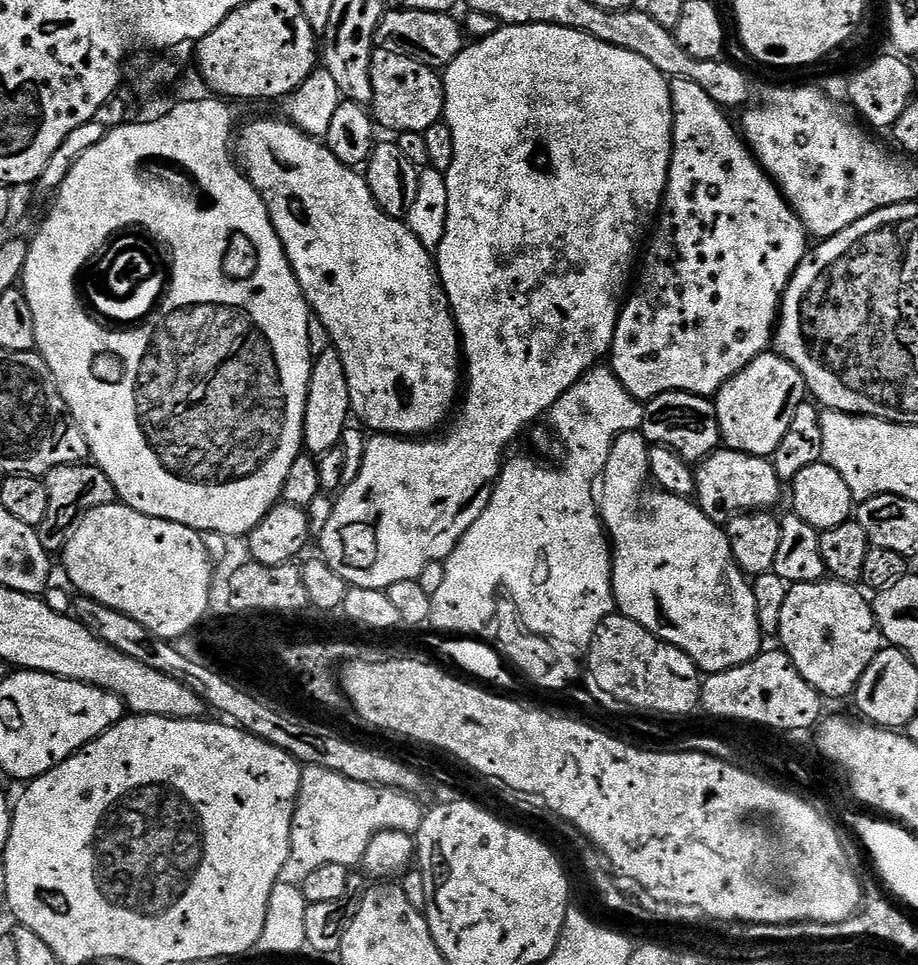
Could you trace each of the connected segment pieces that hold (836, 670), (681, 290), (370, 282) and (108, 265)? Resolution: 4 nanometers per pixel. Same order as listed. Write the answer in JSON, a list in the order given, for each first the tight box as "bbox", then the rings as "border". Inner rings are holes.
[{"bbox":[779,578,882,697],"border":[[[825,578],[809,584],[793,584],[786,594],[779,647],[821,697],[851,697],[862,674],[866,674],[866,666],[880,653],[882,637],[876,609],[860,590],[855,584]]]},{"bbox":[610,80,810,402],"border":[[[672,80],[670,84],[670,98],[672,99],[672,157],[668,181],[664,191],[664,203],[661,204],[658,219],[654,224],[654,231],[647,241],[648,253],[643,253],[642,263],[638,268],[640,281],[636,284],[636,293],[627,297],[621,307],[620,317],[614,330],[614,342],[610,353],[610,367],[612,373],[626,386],[626,390],[635,400],[647,402],[655,396],[667,392],[689,392],[695,396],[715,397],[721,386],[730,378],[734,378],[754,358],[769,351],[774,340],[774,329],[780,314],[780,301],[784,299],[784,292],[798,266],[809,255],[810,237],[804,229],[804,224],[796,217],[796,212],[788,204],[788,199],[780,192],[780,187],[773,182],[771,176],[765,172],[756,159],[751,148],[744,142],[744,137],[738,131],[737,125],[728,121],[729,113],[702,90],[702,86],[694,86],[689,80]]]},{"bbox":[238,118,462,438],"border":[[[284,118],[279,119],[256,120],[253,124],[246,125],[241,132],[239,129],[238,144],[240,140],[241,156],[239,159],[242,161],[242,168],[248,180],[258,190],[258,194],[270,214],[270,222],[282,242],[286,258],[298,278],[298,286],[302,290],[305,302],[308,303],[311,315],[315,319],[316,316],[320,319],[321,326],[328,331],[328,336],[332,339],[331,347],[341,356],[342,366],[345,367],[346,378],[349,382],[351,411],[356,420],[357,418],[361,420],[357,421],[365,429],[373,428],[371,431],[376,434],[420,438],[425,434],[435,433],[437,431],[435,428],[440,423],[443,425],[449,419],[453,409],[457,407],[458,397],[462,392],[462,349],[460,347],[460,331],[456,328],[456,315],[452,313],[452,307],[448,305],[448,295],[440,281],[440,273],[436,270],[433,253],[426,246],[422,246],[422,242],[418,242],[418,238],[414,238],[414,234],[403,219],[387,216],[380,209],[378,202],[372,196],[367,179],[357,169],[343,164],[328,149],[327,143],[321,142],[317,137],[307,136],[302,129],[296,127],[295,123]]]},{"bbox":[82,230,172,332],"border":[[[125,230],[111,236],[96,255],[89,260],[82,273],[82,296],[91,315],[99,320],[101,326],[111,332],[132,332],[135,328],[160,314],[162,302],[166,302],[172,285],[170,262],[163,247],[153,237],[144,235],[140,230]]]}]

